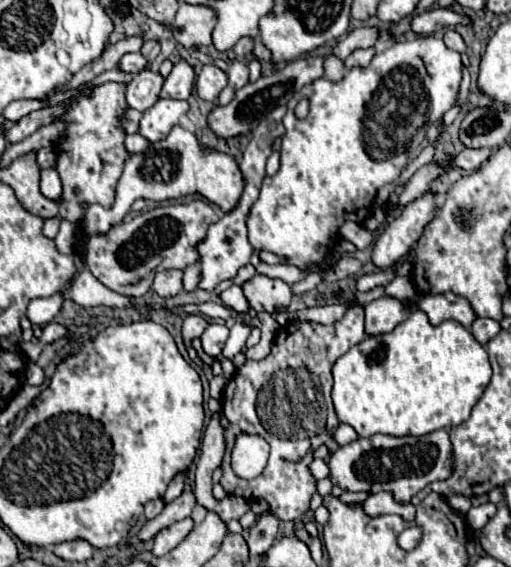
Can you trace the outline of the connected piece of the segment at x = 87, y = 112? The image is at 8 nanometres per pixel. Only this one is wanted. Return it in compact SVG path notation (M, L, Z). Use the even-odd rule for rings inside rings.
M103 83L97 85L91 97L83 97L71 105L65 113L69 121L67 131L59 139L57 153L57 173L63 181L63 201L59 203L59 215L71 223L83 219L81 203L101 203L111 207L115 199L115 185L121 177L123 163L129 157L125 151L121 113L125 111L125 85L123 83Z

